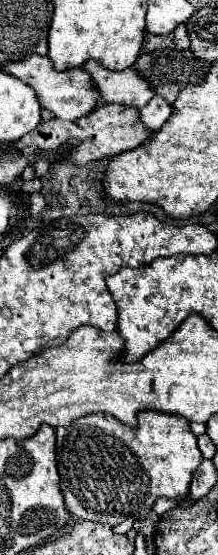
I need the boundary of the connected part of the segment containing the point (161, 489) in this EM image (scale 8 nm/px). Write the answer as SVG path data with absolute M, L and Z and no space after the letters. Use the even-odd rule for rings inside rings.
M141 411L136 427L128 427L112 415L96 413L76 419L68 427L56 427L56 459L60 473L60 489L66 509L72 517L90 519L108 525L120 525L126 517L138 515L140 509L150 509L158 497L178 499L188 493L192 473L202 461L196 435L184 417L160 411Z

